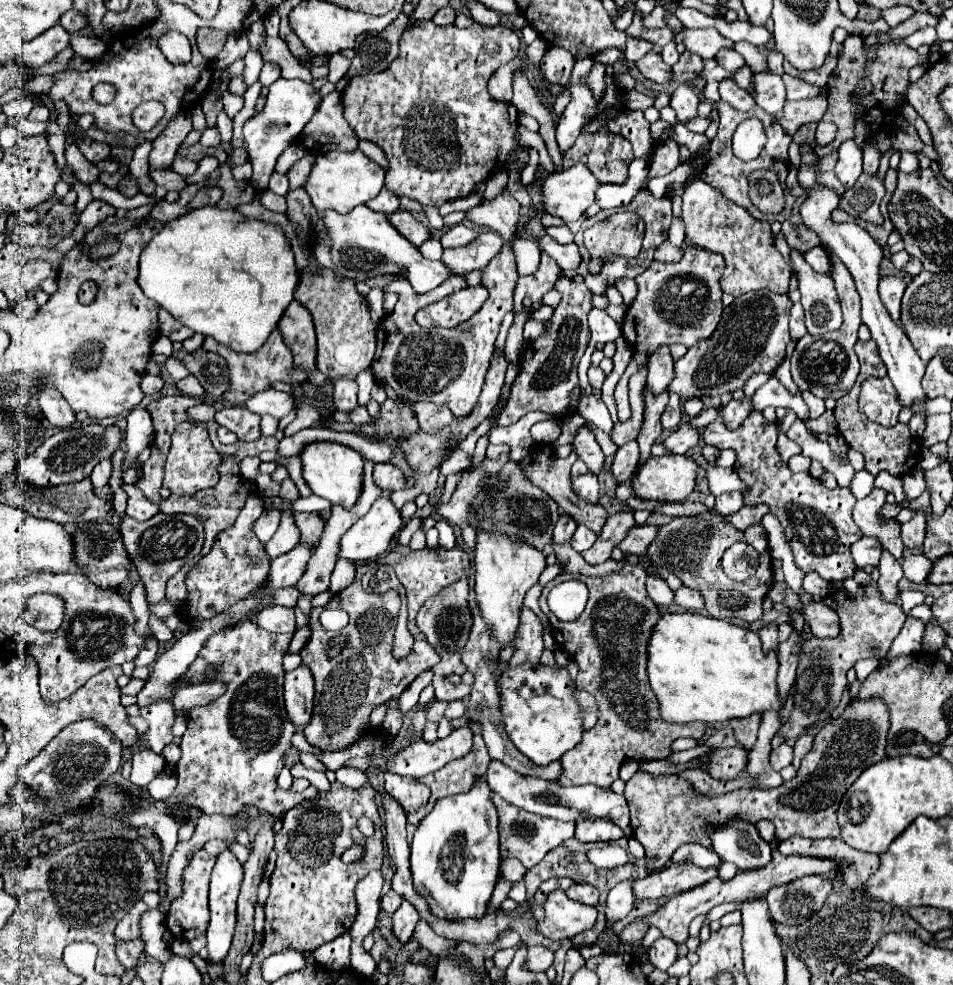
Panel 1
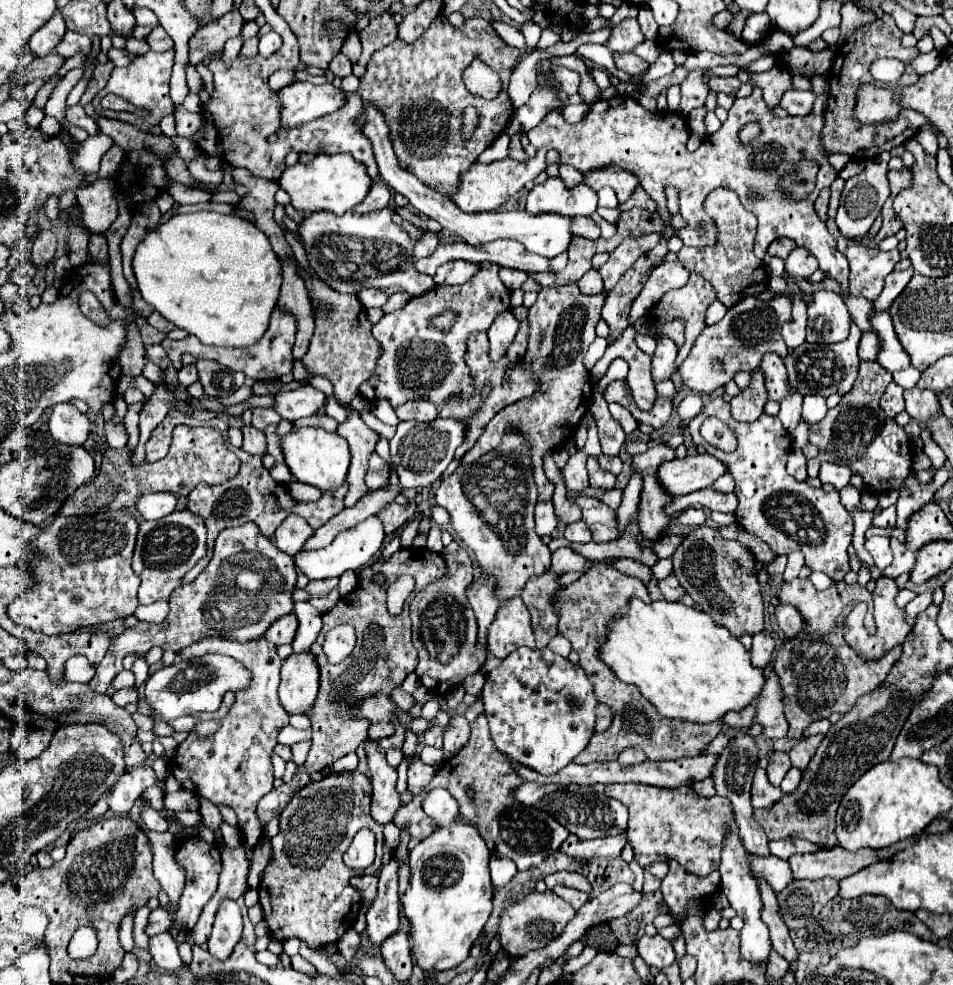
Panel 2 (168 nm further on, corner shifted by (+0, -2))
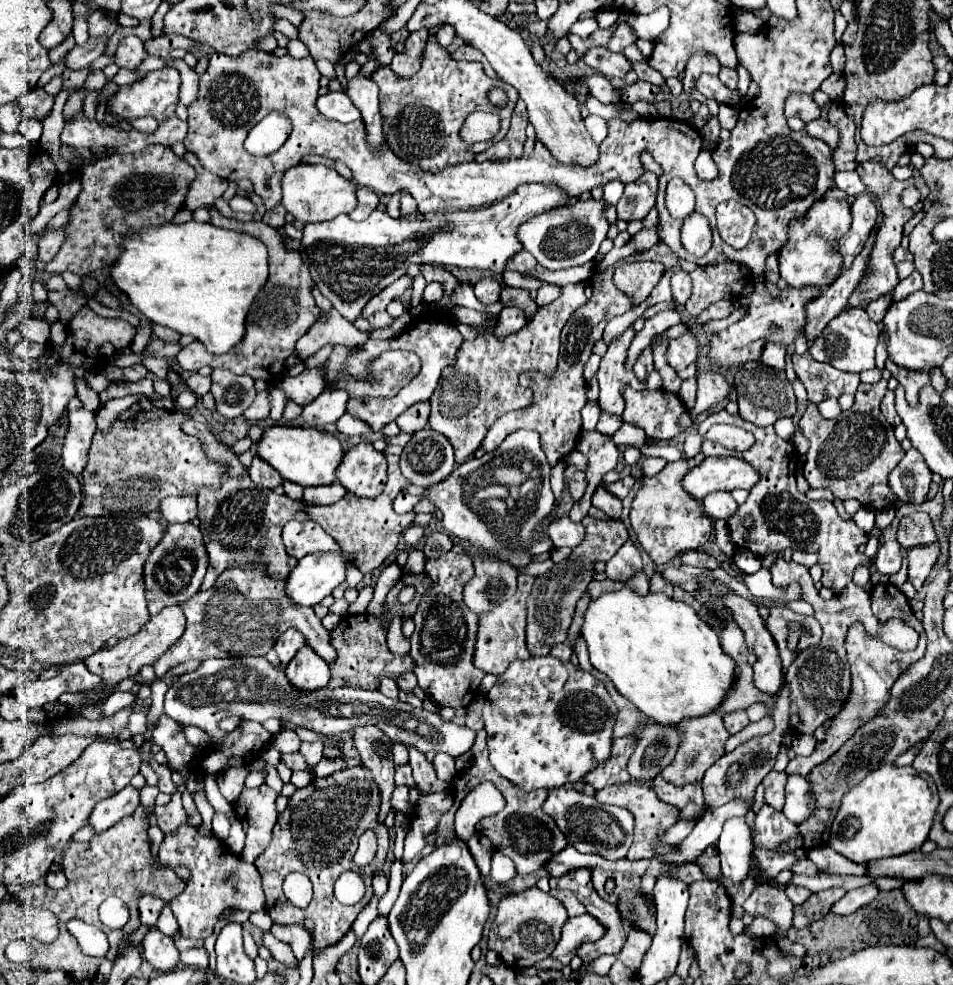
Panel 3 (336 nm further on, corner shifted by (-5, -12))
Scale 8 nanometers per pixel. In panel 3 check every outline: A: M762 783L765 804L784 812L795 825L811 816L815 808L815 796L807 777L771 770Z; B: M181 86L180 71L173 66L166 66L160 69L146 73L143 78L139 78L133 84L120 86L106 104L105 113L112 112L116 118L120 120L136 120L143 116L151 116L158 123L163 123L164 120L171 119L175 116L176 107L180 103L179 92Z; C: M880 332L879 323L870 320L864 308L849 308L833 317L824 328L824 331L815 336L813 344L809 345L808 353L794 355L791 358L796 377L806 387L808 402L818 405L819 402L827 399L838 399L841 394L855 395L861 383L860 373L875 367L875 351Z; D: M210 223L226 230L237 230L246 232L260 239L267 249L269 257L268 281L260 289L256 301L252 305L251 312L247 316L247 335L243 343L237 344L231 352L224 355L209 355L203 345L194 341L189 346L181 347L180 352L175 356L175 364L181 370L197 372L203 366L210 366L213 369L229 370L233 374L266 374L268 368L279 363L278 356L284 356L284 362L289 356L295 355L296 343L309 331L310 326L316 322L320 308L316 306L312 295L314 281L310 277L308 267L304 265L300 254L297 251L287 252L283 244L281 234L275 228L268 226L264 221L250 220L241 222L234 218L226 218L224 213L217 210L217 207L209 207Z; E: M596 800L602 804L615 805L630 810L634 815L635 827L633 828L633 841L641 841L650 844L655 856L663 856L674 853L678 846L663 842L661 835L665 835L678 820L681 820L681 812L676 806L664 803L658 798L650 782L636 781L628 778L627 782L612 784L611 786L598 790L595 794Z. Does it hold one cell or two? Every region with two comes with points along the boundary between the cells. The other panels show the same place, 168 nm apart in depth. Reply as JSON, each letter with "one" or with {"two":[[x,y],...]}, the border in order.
{"A":{"two":[[789,775],[784,784],[782,810]]},"B":"one","C":{"two":[[808,352],[814,359],[831,363],[846,371],[859,373]]},"D":"one","E":"one"}

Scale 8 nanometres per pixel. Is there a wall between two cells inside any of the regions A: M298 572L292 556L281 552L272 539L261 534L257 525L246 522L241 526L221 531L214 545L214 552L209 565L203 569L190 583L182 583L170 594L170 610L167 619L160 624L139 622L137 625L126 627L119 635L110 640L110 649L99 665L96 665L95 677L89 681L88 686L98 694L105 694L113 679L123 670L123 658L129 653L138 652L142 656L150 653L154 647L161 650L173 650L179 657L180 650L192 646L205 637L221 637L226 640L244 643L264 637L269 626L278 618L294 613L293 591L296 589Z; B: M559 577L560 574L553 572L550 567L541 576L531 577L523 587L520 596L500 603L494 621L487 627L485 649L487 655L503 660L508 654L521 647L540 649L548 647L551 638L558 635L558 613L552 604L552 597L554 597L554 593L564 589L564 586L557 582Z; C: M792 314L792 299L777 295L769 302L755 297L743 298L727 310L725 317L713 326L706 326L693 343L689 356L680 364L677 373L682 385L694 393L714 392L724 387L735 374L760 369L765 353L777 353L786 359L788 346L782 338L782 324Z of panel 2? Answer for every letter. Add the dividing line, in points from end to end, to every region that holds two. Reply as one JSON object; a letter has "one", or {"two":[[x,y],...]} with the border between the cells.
{"A":"one","B":{"two":[[520,596],[530,615],[530,628],[534,635],[536,647]]},"C":"one"}

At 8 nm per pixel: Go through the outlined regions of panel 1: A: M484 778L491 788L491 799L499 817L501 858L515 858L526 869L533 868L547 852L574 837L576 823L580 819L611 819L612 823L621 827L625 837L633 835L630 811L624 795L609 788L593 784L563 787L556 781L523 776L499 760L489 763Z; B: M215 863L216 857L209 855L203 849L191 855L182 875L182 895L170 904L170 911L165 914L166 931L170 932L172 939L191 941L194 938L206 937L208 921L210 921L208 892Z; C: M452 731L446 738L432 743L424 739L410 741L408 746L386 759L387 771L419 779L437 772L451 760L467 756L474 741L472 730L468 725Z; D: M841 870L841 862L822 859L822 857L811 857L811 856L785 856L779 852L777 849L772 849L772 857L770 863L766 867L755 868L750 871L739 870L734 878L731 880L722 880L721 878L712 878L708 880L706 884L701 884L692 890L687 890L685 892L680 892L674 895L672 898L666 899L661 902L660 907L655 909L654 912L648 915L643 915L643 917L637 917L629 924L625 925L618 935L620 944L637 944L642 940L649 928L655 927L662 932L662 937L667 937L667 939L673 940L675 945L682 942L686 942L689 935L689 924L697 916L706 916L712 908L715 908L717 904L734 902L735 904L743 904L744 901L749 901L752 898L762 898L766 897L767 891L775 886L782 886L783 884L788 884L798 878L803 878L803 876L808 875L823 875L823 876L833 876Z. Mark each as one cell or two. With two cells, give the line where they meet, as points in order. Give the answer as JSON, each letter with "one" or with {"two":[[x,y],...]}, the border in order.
{"A":{"two":[[492,793],[500,795],[507,802],[521,809],[562,820],[571,820],[575,823]]},"B":"one","C":"one","D":"one"}

